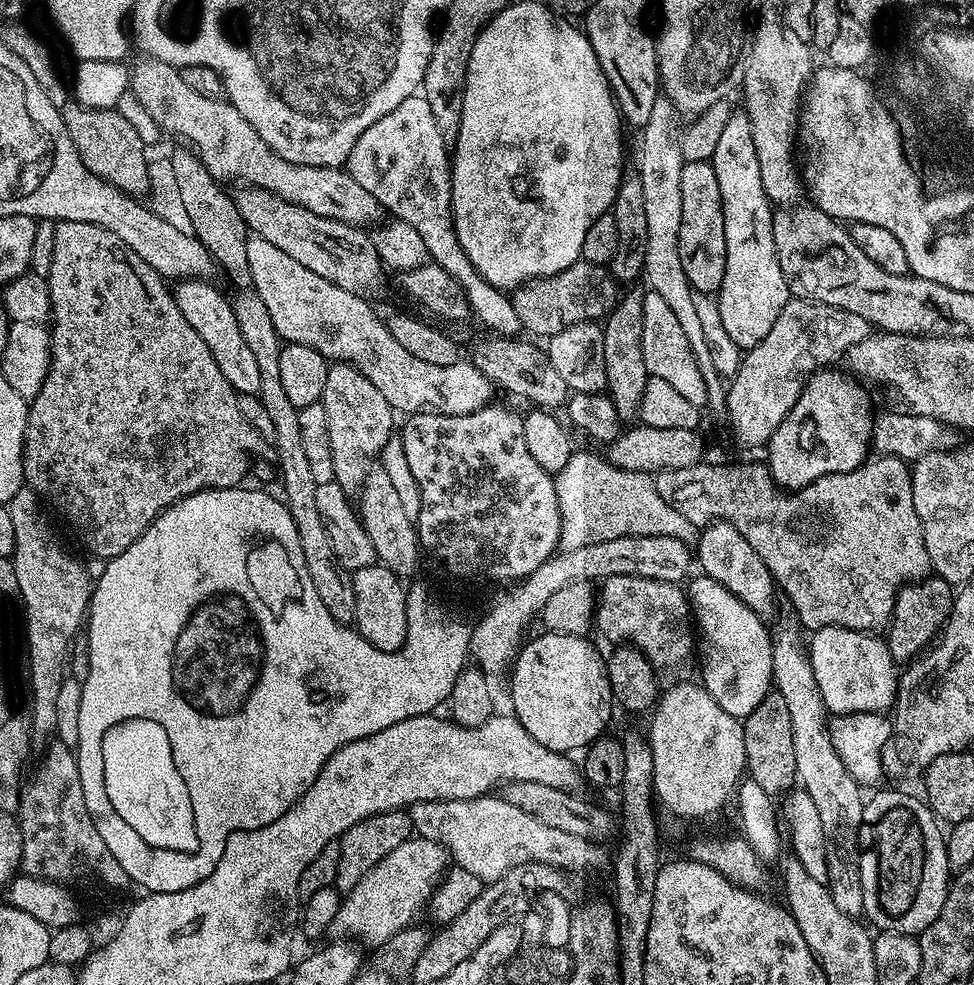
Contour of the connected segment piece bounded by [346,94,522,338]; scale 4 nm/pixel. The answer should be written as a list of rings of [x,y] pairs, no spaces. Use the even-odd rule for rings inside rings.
[[[423,94],[406,98],[406,102],[394,106],[394,110],[390,110],[390,114],[378,118],[378,122],[374,122],[374,126],[370,126],[370,130],[366,130],[358,138],[358,142],[354,142],[354,150],[350,150],[348,155],[346,170],[352,175],[354,182],[358,182],[370,194],[374,194],[374,198],[378,198],[381,209],[390,213],[395,219],[414,226],[414,230],[418,230],[418,234],[422,234],[431,263],[442,266],[442,270],[446,270],[462,286],[473,317],[476,315],[482,323],[494,331],[491,333],[500,338],[512,338],[521,331],[522,327],[511,299],[501,289],[490,286],[490,282],[486,282],[482,278],[482,274],[478,274],[478,270],[470,262],[470,258],[466,258],[466,254],[458,242],[456,230],[452,225],[450,148],[449,145],[442,142],[442,134],[438,134],[438,122],[434,122],[430,102],[426,102]]]

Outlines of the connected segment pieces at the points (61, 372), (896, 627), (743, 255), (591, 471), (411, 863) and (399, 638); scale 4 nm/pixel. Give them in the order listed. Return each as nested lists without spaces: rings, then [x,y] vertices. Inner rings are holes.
[[[62,220],[56,224],[54,230],[54,262],[50,262],[50,270],[46,277],[48,281],[48,289],[50,290],[50,302],[52,303],[52,315],[50,317],[50,339],[52,342],[52,365],[48,368],[48,377],[42,382],[42,386],[38,390],[38,394],[28,404],[28,421],[26,422],[26,430],[24,431],[24,478],[27,487],[31,488],[37,496],[48,500],[56,507],[56,512],[72,527],[72,532],[93,552],[96,556],[101,556],[104,562],[115,561],[118,554],[122,554],[124,550],[130,548],[132,543],[137,540],[143,532],[152,525],[157,518],[168,509],[172,504],[179,504],[188,496],[193,496],[196,492],[202,492],[206,488],[234,488],[245,483],[244,475],[252,468],[252,455],[259,450],[263,444],[266,444],[265,437],[258,434],[258,430],[254,430],[254,426],[250,426],[250,422],[246,422],[246,418],[242,418],[242,410],[238,410],[238,402],[240,396],[230,386],[230,382],[226,382],[226,377],[222,375],[222,370],[218,370],[218,362],[214,362],[214,358],[210,354],[210,350],[206,346],[206,342],[202,342],[202,338],[194,330],[194,326],[190,326],[190,322],[186,322],[186,318],[182,314],[182,310],[178,310],[176,305],[176,297],[167,288],[165,277],[146,262],[142,262],[137,249],[131,244],[128,245],[122,238],[123,235],[119,231],[111,232],[97,224],[90,222],[70,222]]]
[[[939,578],[909,582],[900,589],[894,602],[892,622],[886,629],[886,643],[897,662],[911,662],[939,637],[948,615],[952,613],[953,585]]]
[[[744,110],[733,111],[730,122],[726,122],[726,127],[722,130],[710,163],[714,166],[714,174],[718,174],[718,190],[722,190],[722,210],[726,226],[726,274],[722,274],[722,286],[716,296],[718,314],[722,314],[722,327],[726,334],[730,334],[730,338],[739,348],[747,350],[758,346],[758,342],[762,342],[762,338],[770,334],[774,322],[778,322],[778,314],[782,314],[782,310],[788,305],[790,293],[786,278],[782,274],[782,266],[778,266],[778,254],[774,250],[774,205],[768,200],[762,186],[750,118]]]
[[[573,451],[570,461],[558,473],[555,473],[555,492],[558,494],[560,512],[560,543],[563,552],[580,550],[582,546],[592,545],[596,541],[606,541],[626,535],[648,535],[648,528],[640,520],[656,520],[660,504],[668,504],[655,488],[655,477],[651,473],[628,471],[614,466],[603,455],[592,452]]]
[[[410,838],[390,850],[378,866],[370,869],[366,875],[346,893],[340,901],[336,915],[335,931],[344,938],[359,942],[365,949],[375,950],[382,947],[394,934],[409,927],[416,911],[427,905],[436,885],[440,883],[450,867],[447,849],[437,841]],[[361,940],[361,941],[360,941]],[[364,944],[365,945],[364,945]]]
[[[367,564],[351,573],[355,595],[356,617],[354,627],[370,646],[383,652],[399,652],[408,633],[409,593],[403,588],[401,577],[383,564]]]

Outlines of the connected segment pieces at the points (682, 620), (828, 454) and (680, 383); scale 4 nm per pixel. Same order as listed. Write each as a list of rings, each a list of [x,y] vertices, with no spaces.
[[[636,575],[608,577],[598,588],[594,628],[613,643],[637,647],[663,685],[683,683],[691,677],[694,660],[696,664],[694,618],[687,593],[679,583]]]
[[[817,370],[804,383],[798,402],[794,402],[790,414],[786,414],[766,445],[771,479],[785,490],[805,488],[829,472],[854,470],[865,463],[869,455],[874,427],[869,389],[843,371],[832,371],[836,370]]]
[[[651,290],[645,291],[642,306],[642,358],[649,376],[658,376],[670,382],[670,386],[674,386],[674,390],[678,390],[678,394],[682,394],[682,398],[687,398],[692,404],[707,405],[707,388],[686,334],[682,332],[681,323],[665,298]]]

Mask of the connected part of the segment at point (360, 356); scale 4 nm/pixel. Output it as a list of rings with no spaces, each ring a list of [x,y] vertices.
[[[253,235],[246,246],[246,262],[252,275],[252,287],[256,289],[258,298],[266,302],[266,310],[270,310],[270,318],[274,322],[281,341],[290,344],[308,344],[318,350],[329,361],[344,361],[355,365],[360,372],[382,390],[386,402],[397,413],[415,414],[421,410],[445,412],[447,416],[461,416],[493,403],[492,388],[494,382],[482,370],[478,370],[467,359],[462,358],[450,366],[434,366],[431,362],[422,362],[422,358],[414,358],[406,346],[401,346],[394,338],[391,327],[376,317],[369,301],[363,296],[355,296],[350,290],[342,290],[342,286],[334,286],[334,282],[326,282],[326,278],[318,278],[314,270],[306,270],[302,262],[294,262],[290,254],[278,250],[270,242],[260,236]]]

